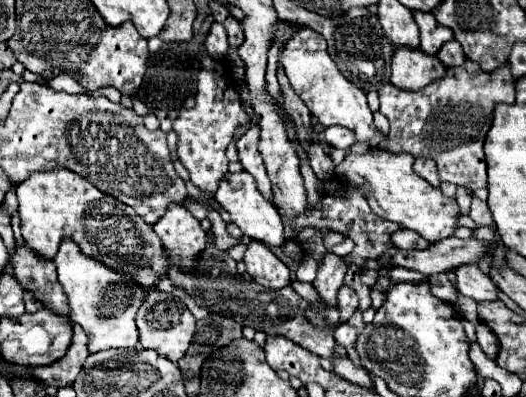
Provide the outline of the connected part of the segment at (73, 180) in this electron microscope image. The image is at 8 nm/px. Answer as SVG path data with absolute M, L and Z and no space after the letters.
M67 169L35 173L17 185L17 197L23 239L41 259L51 261L59 251L59 243L63 239L73 239L87 257L99 259L99 263L107 263L107 267L121 273L129 273L145 291L151 291L157 281L167 275L169 259L153 227L131 207L95 189L87 179Z

